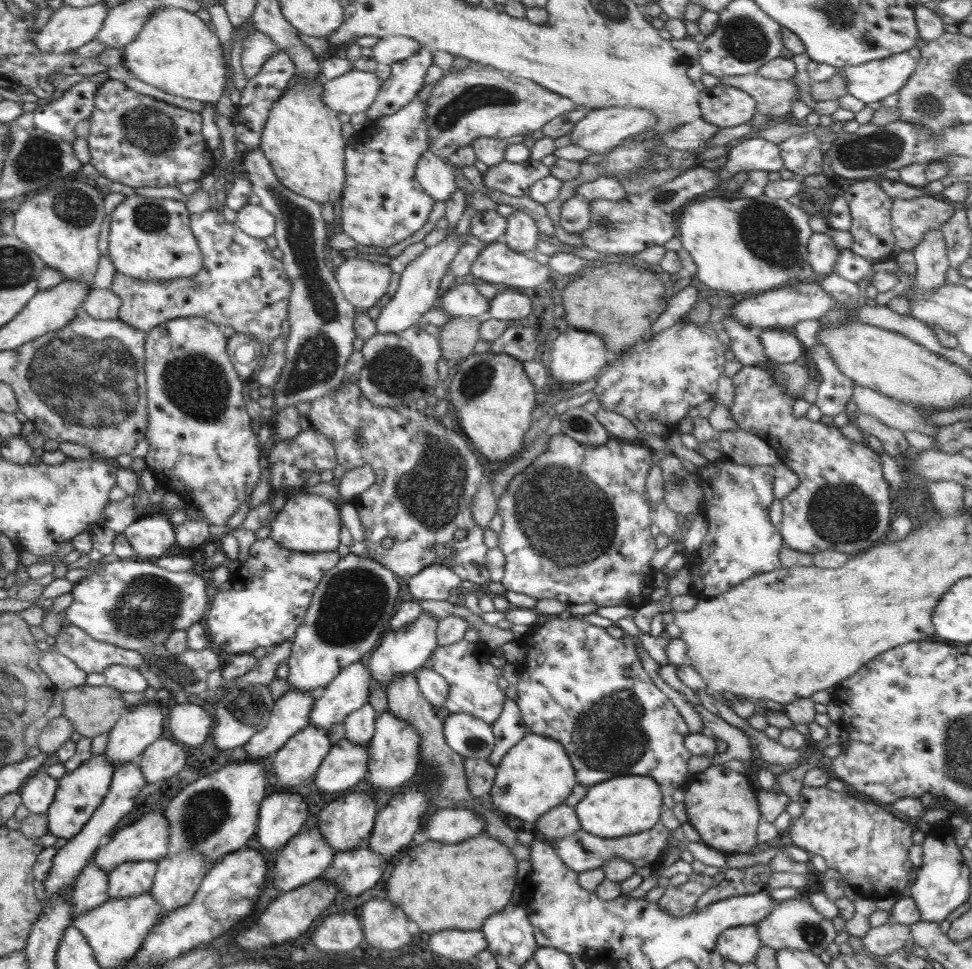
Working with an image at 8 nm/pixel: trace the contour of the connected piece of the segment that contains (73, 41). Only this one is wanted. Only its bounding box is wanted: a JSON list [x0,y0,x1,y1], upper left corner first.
[33,4,107,54]

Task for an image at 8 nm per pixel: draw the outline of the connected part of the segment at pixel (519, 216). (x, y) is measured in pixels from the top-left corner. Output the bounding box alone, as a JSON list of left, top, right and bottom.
[502,209,539,255]

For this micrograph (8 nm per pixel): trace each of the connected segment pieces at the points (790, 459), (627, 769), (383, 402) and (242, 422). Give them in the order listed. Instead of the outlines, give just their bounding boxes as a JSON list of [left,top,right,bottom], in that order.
[[730,366,895,556],[515,615,692,791],[357,324,440,408],[144,317,261,527]]

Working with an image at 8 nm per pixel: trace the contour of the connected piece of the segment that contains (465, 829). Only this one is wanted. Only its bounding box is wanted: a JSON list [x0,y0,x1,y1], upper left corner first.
[423,807,486,844]

